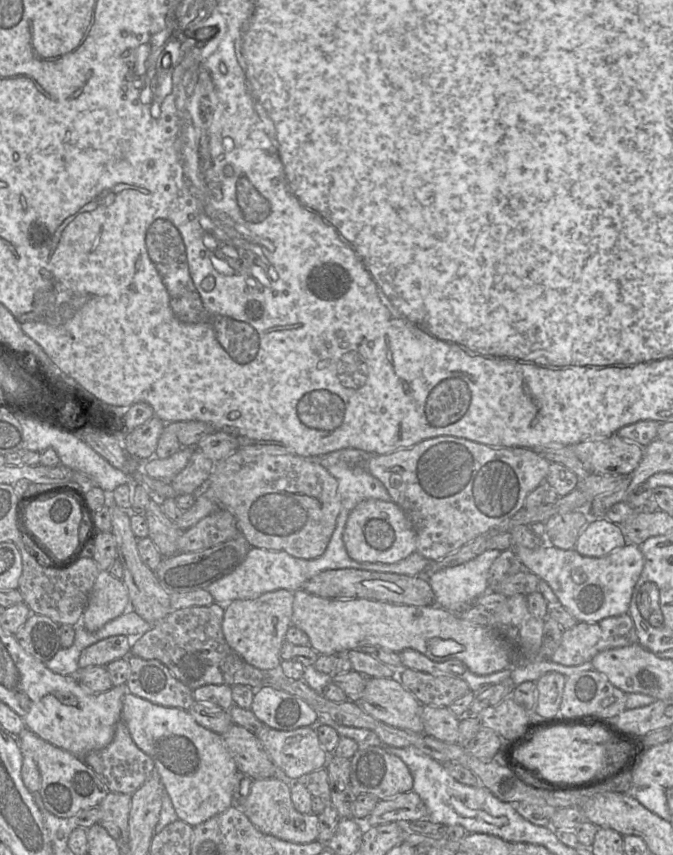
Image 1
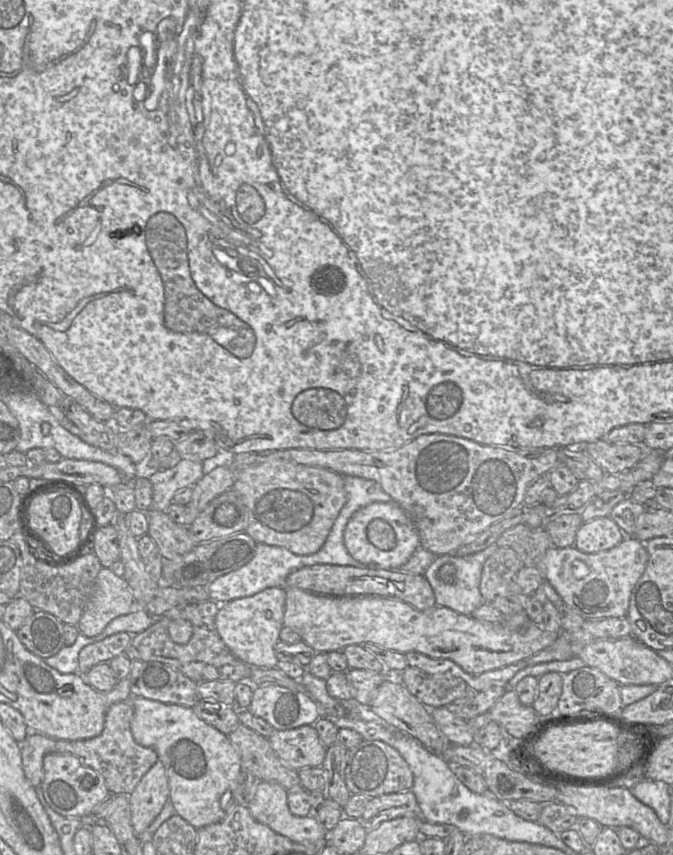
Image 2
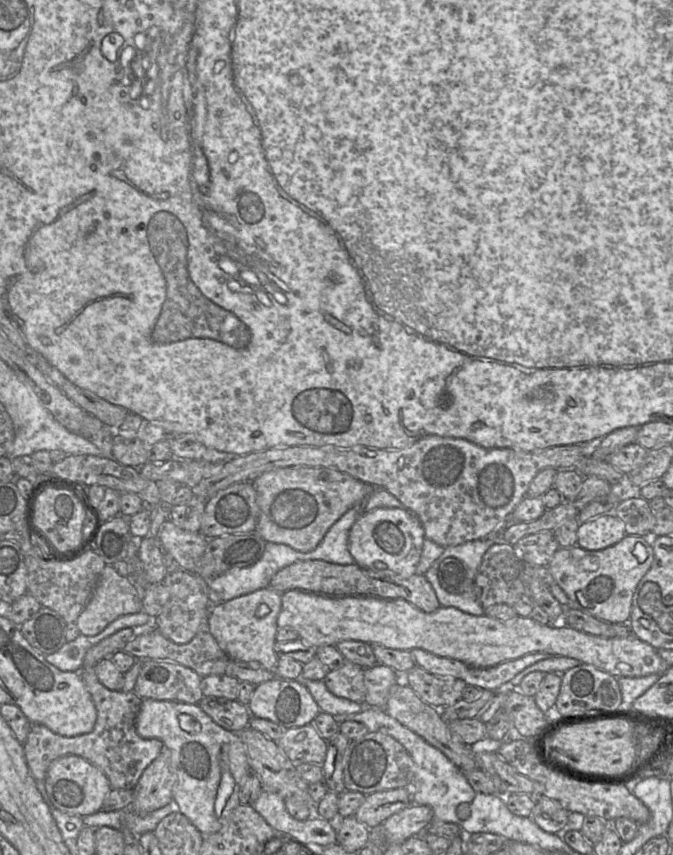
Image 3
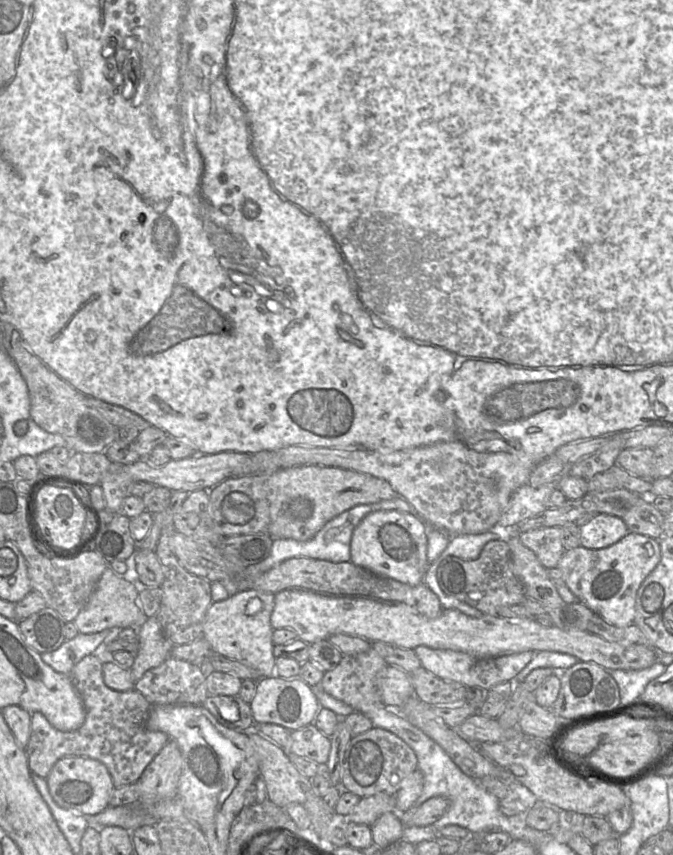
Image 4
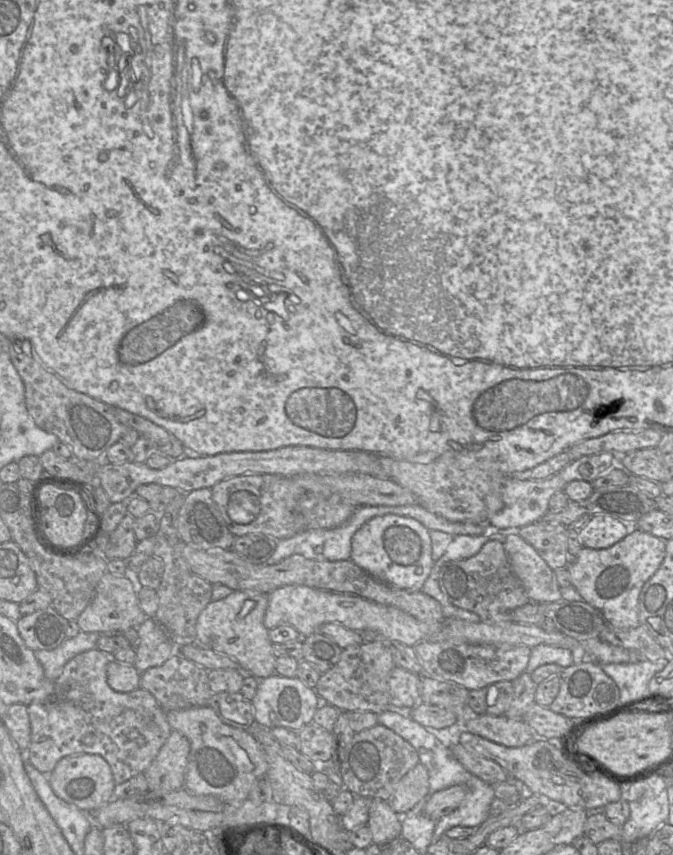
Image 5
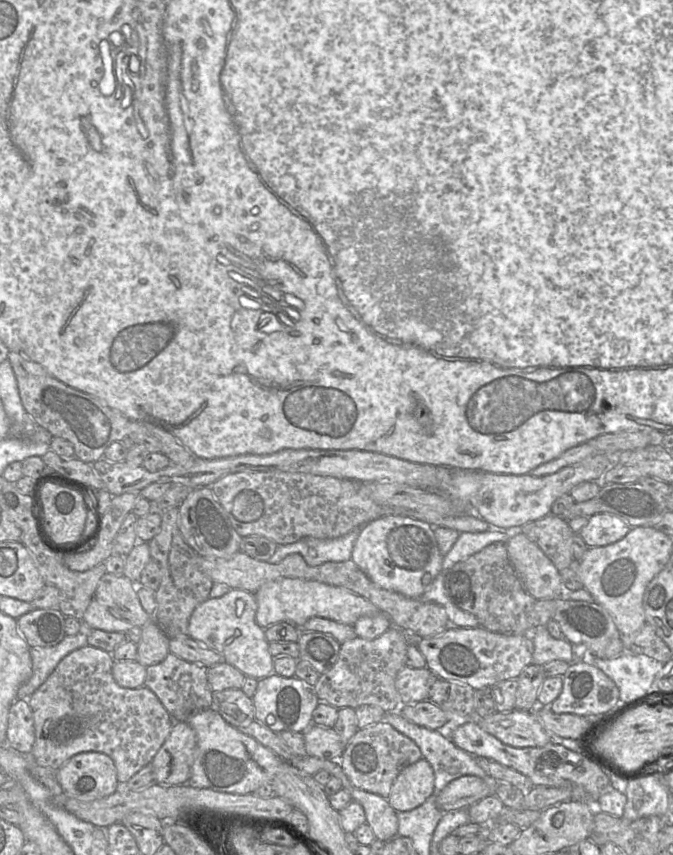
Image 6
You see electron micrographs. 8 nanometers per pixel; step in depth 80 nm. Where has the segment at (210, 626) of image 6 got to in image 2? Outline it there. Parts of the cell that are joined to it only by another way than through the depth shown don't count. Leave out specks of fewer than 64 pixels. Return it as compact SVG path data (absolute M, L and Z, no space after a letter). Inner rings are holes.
M270 587L252 596L220 603L215 617L217 631L229 650L251 667L275 668L278 658L275 645L280 640L283 626L286 590L284 587Z

